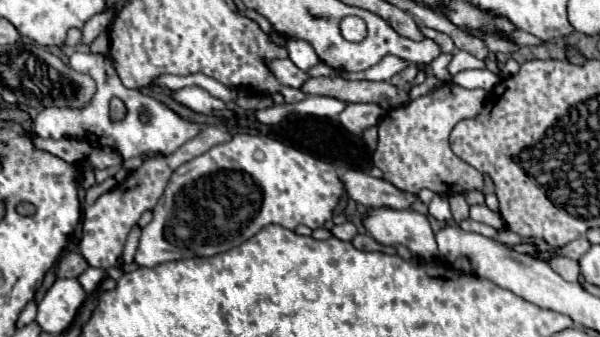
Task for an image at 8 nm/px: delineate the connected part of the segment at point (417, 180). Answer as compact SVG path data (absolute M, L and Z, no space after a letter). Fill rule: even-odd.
M444 82L430 94L390 110L378 124L378 144L372 156L374 166L384 172L384 180L414 196L422 188L442 196L480 190L482 174L450 150L448 136L460 120L474 118L482 110L486 94L486 90L468 90L454 82Z

